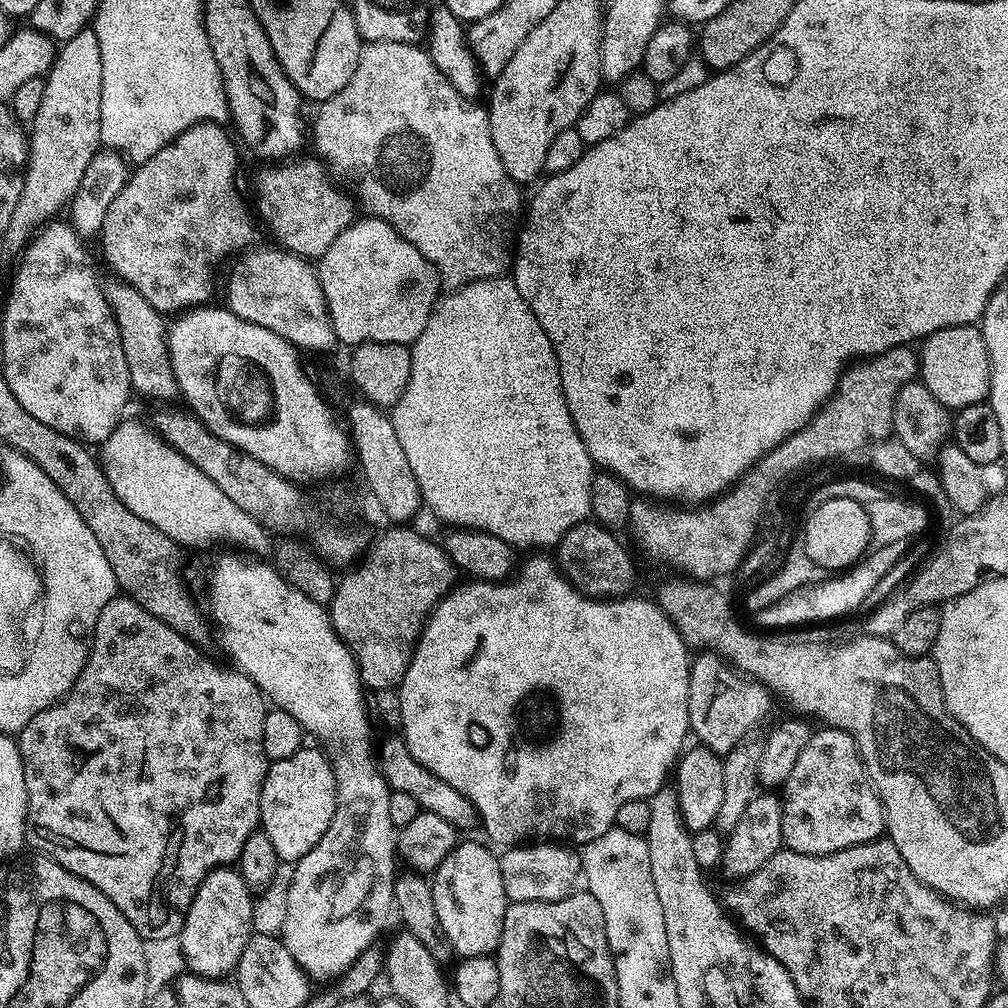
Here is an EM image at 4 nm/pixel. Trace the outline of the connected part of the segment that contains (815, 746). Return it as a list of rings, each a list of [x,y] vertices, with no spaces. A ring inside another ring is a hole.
[[[837,728],[819,730],[802,746],[780,801],[783,847],[807,856],[825,856],[879,840],[885,831],[884,807],[872,789],[854,738]]]

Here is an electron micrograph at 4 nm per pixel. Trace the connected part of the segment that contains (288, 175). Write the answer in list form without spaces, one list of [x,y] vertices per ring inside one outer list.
[[[300,159],[265,167],[268,169],[256,180],[255,207],[259,217],[261,214],[276,235],[275,243],[279,247],[293,252],[295,256],[319,258],[330,250],[330,242],[334,242],[342,230],[350,227],[354,219],[354,206],[319,159]]]

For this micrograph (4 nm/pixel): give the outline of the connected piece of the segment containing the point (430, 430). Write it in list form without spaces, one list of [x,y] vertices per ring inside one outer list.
[[[511,275],[491,276],[485,280],[475,280],[469,284],[463,284],[461,288],[449,291],[447,294],[441,295],[436,301],[436,307],[433,308],[430,318],[426,322],[426,330],[422,330],[422,334],[418,334],[418,338],[410,346],[412,350],[412,361],[410,362],[410,380],[406,382],[406,390],[398,402],[393,404],[390,409],[390,419],[394,426],[394,434],[398,434],[398,443],[402,445],[402,451],[405,452],[407,460],[410,462],[410,470],[414,470],[414,478],[418,478],[418,490],[420,491],[420,499],[425,509],[429,508],[438,519],[444,524],[452,524],[456,530],[471,530],[474,532],[489,532],[498,538],[502,538],[502,542],[512,545],[517,550],[523,548],[536,548],[532,550],[552,550],[555,549],[556,543],[560,541],[565,534],[571,530],[575,524],[583,524],[591,517],[592,499],[590,498],[590,486],[592,485],[592,477],[594,475],[594,465],[590,454],[586,450],[586,446],[582,442],[582,438],[578,434],[578,430],[574,426],[574,418],[570,418],[570,410],[566,406],[566,398],[562,394],[562,382],[560,381],[560,371],[558,370],[558,358],[554,354],[554,346],[550,342],[550,338],[546,334],[546,330],[542,330],[542,326],[538,322],[538,318],[534,318],[534,314],[530,310],[530,306],[526,306],[526,302],[522,298],[522,294],[518,294],[518,286],[512,280]]]

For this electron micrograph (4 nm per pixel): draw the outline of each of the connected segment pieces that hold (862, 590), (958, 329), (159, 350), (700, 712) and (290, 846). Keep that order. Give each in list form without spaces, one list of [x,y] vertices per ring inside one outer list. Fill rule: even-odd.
[[[893,542],[890,546],[872,548],[861,559],[860,563],[853,564],[851,568],[839,574],[829,575],[827,580],[811,584],[805,588],[794,590],[786,594],[778,602],[766,606],[766,610],[755,613],[755,627],[760,630],[780,630],[776,628],[796,628],[799,624],[820,624],[823,620],[836,620],[839,616],[848,616],[852,611],[862,609],[862,602],[870,595],[870,590],[878,586],[878,581],[902,558],[908,549],[909,542]],[[760,627],[760,628],[759,628]]]
[[[976,324],[950,326],[923,337],[922,343],[918,348],[918,359],[920,362],[919,383],[924,384],[926,390],[930,390],[930,394],[934,394],[934,398],[938,398],[938,402],[942,402],[945,408],[959,410],[966,406],[983,404],[989,399],[992,390],[990,358],[986,350],[986,342],[982,338],[982,334]]]
[[[109,279],[104,284],[106,302],[114,314],[114,322],[118,322],[118,330],[122,338],[122,354],[126,354],[126,366],[130,370],[130,382],[133,393],[141,392],[152,400],[177,399],[180,387],[174,378],[174,370],[168,353],[169,325],[164,325],[165,317],[134,286],[122,280]]]
[[[704,650],[688,669],[688,726],[699,743],[723,758],[741,747],[744,739],[768,716],[769,689],[736,671],[715,653]]]
[[[319,747],[299,748],[290,758],[273,760],[262,786],[259,827],[274,845],[281,862],[301,860],[326,834],[336,809],[336,779],[332,764]]]

